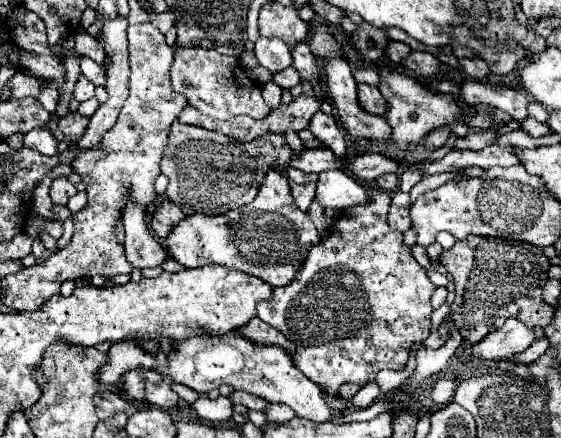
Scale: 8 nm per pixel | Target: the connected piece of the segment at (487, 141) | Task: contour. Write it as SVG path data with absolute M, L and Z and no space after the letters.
M470 130L470 134L466 138L458 138L454 150L480 150L484 146L490 146L496 142L496 132L480 132L480 130Z

